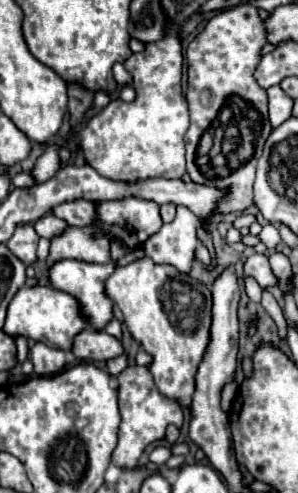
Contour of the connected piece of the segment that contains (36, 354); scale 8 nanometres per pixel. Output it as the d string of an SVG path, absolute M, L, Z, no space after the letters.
M36 342L30 350L30 360L34 364L34 372L38 376L54 376L64 370L66 358L64 352L58 348L50 348L42 342Z

